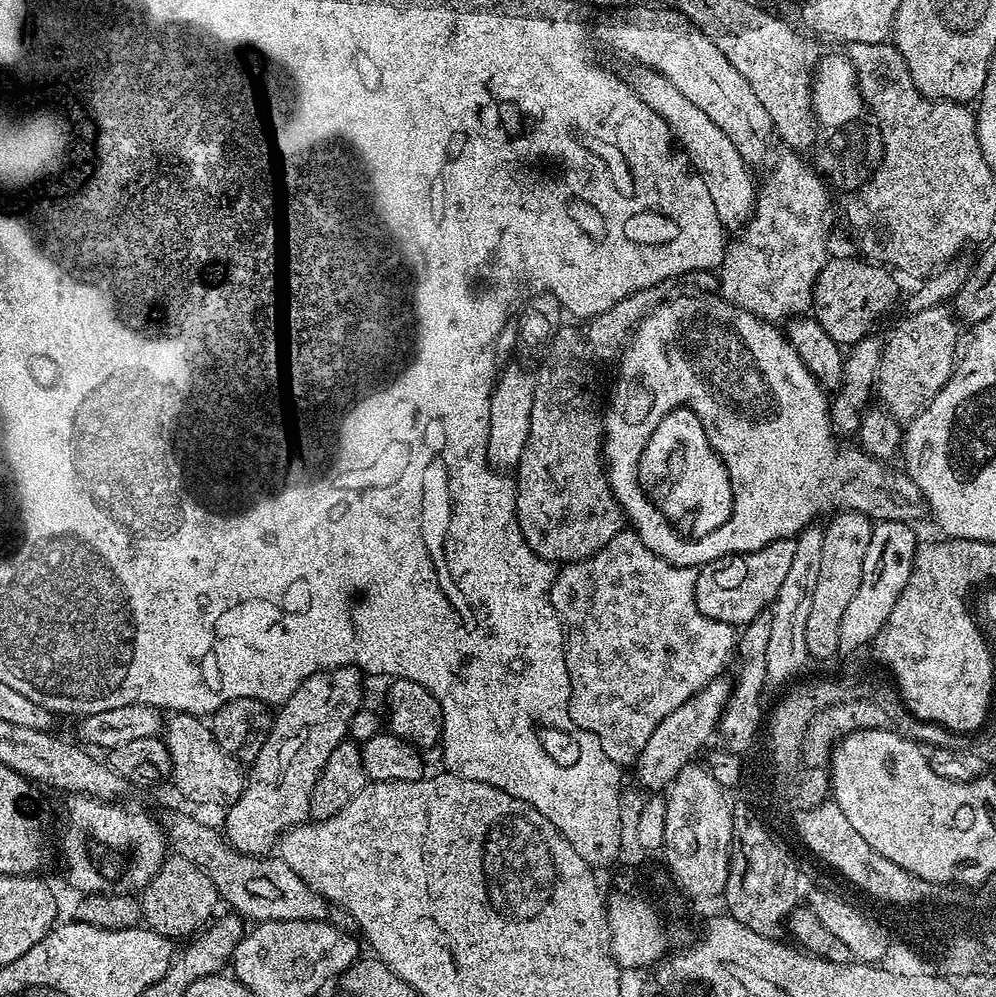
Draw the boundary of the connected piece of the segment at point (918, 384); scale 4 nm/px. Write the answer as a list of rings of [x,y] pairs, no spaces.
[[[939,306],[924,309],[921,313],[905,315],[904,321],[883,341],[878,375],[878,392],[884,411],[901,422],[916,417],[932,399],[946,386],[952,377],[958,359],[956,339],[960,332],[956,329],[957,317],[953,309]]]

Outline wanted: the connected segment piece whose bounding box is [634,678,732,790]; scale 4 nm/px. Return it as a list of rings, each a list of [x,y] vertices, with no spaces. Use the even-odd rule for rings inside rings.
[[[717,678],[707,684],[697,696],[691,696],[685,704],[678,706],[650,734],[646,746],[640,751],[640,757],[636,759],[634,771],[636,776],[645,784],[648,790],[664,790],[669,787],[683,767],[693,763],[697,759],[696,751],[717,735],[720,726],[720,716],[724,713],[724,707],[728,704],[728,698],[732,695],[732,684]]]

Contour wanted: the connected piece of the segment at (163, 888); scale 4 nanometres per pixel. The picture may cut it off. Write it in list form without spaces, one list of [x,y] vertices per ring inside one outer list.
[[[175,854],[165,857],[158,874],[141,891],[140,901],[145,925],[169,938],[197,933],[207,925],[220,905],[218,890],[207,874],[199,866]]]

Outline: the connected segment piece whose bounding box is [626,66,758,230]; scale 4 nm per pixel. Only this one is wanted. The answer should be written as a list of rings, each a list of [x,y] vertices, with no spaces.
[[[632,66],[628,76],[626,75],[626,83],[632,93],[646,106],[650,106],[650,110],[654,110],[654,114],[658,114],[658,118],[662,118],[672,131],[675,143],[687,156],[691,170],[702,178],[706,190],[710,190],[710,198],[714,198],[714,210],[718,210],[721,226],[725,230],[743,229],[752,216],[752,205],[758,190],[754,184],[752,186],[752,174],[738,154],[737,147],[706,114],[698,110],[698,106],[694,106],[694,102],[686,99],[672,83],[666,82],[666,78],[662,78],[662,74],[658,74],[654,69]]]

